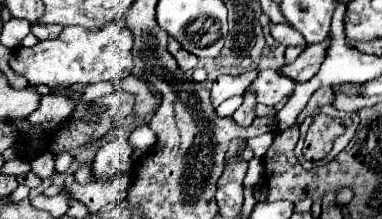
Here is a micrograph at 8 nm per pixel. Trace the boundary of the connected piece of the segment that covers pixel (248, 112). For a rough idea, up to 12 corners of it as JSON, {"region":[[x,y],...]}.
{"region":[[247,87],[241,107],[231,115],[239,127],[255,119],[255,93]]}

